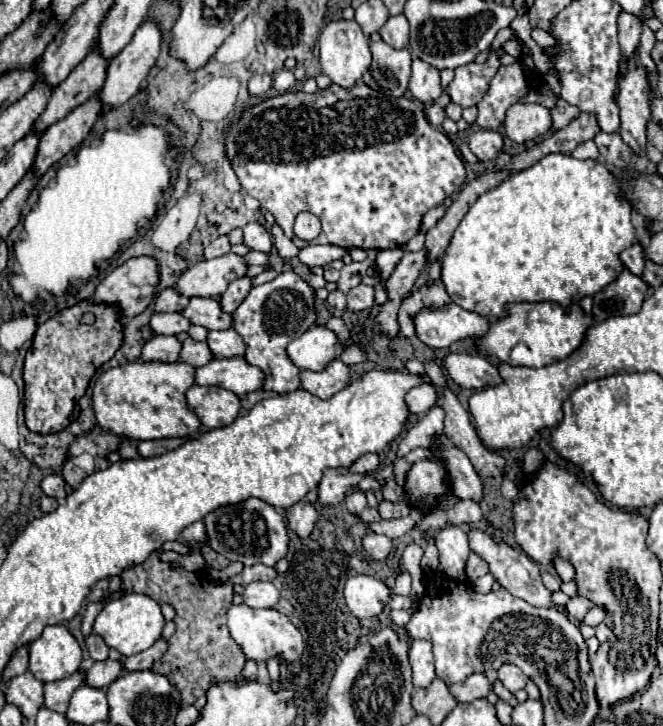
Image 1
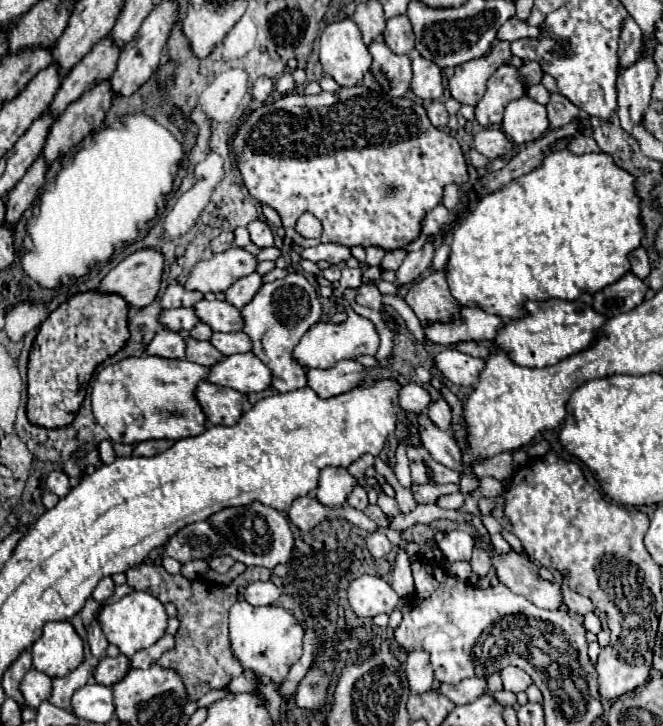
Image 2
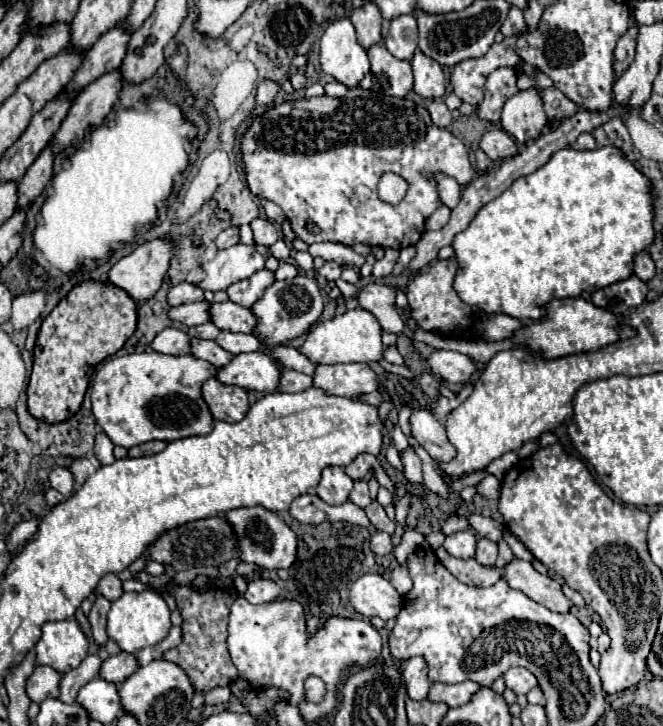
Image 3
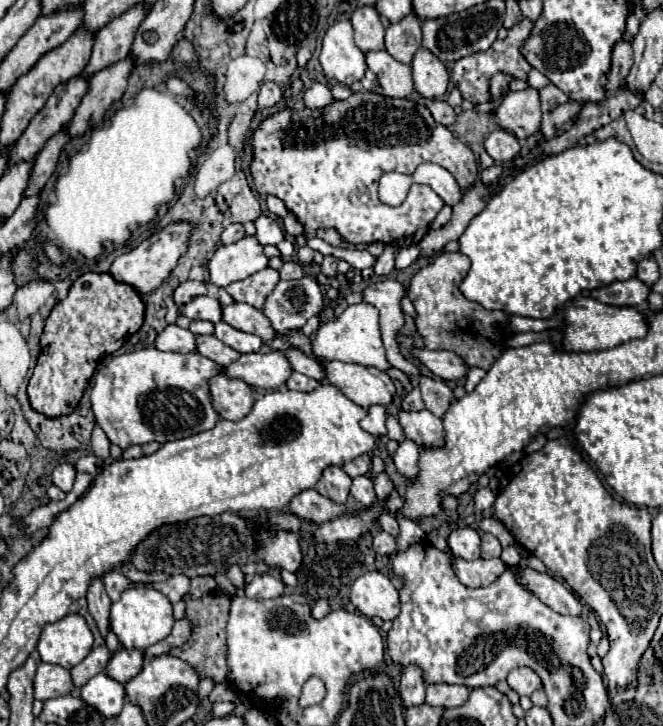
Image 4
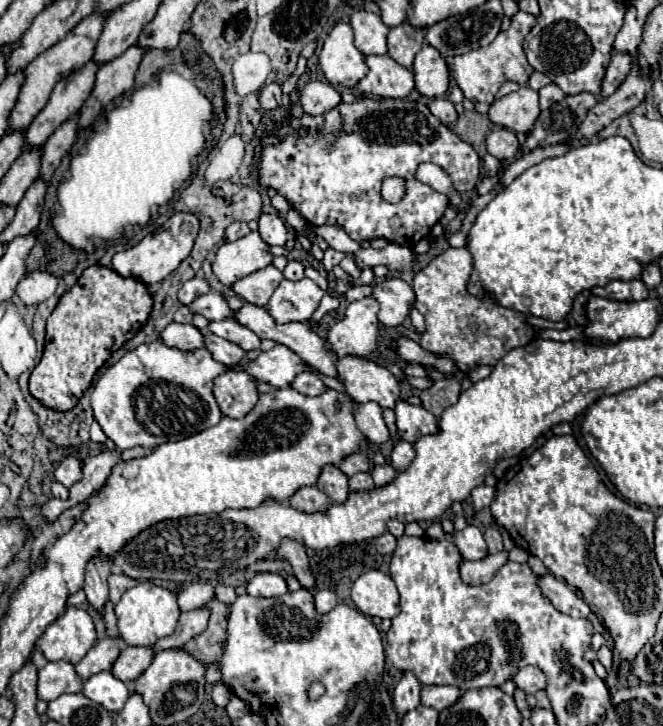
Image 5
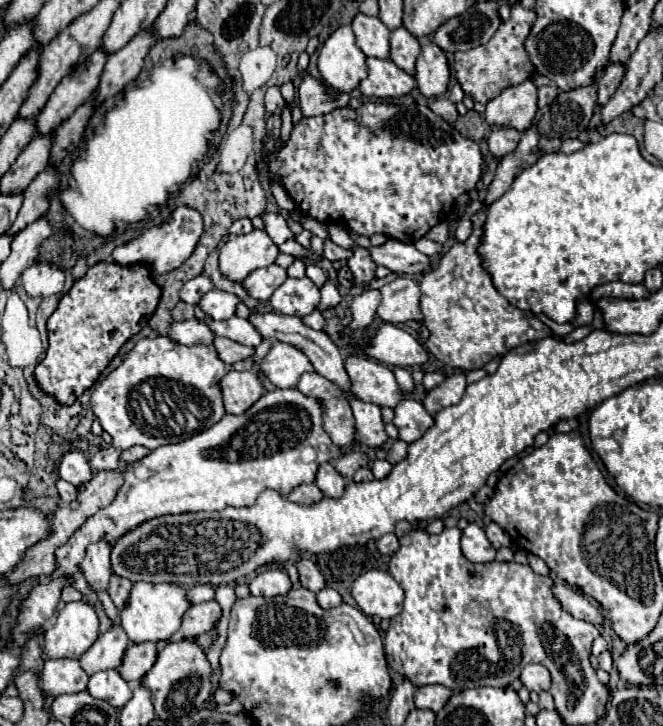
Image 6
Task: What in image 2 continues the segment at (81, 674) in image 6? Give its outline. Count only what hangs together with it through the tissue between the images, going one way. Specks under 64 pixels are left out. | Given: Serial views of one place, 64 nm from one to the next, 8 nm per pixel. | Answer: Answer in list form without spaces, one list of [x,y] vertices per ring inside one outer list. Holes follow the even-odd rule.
[[[30,668],[20,682],[20,692],[24,696],[26,708],[36,710],[44,700],[48,700],[50,690],[52,690],[52,678],[44,676],[42,672],[36,672],[34,668]]]

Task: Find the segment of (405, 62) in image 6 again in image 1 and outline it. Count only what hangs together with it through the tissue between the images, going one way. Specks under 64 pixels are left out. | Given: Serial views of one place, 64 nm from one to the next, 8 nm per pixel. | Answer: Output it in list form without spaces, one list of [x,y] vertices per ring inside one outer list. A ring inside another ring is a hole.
[[[390,16],[388,22],[382,26],[380,36],[392,48],[406,48],[408,46],[408,20],[400,16]]]

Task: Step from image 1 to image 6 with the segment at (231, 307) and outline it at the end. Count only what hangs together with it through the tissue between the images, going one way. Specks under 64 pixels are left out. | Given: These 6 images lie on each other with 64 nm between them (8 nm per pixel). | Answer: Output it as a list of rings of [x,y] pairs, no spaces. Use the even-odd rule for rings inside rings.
[[[278,264],[266,266],[266,268],[258,268],[254,272],[250,272],[244,280],[242,286],[248,292],[248,296],[252,296],[254,300],[260,302],[268,302],[270,296],[274,294],[274,290],[286,280],[286,270],[280,268]]]

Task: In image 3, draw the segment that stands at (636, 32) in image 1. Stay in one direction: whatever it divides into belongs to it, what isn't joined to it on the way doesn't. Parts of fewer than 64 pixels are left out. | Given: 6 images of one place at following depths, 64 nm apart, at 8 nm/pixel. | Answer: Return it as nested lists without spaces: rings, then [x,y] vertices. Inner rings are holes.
[[[630,24],[630,28],[626,30],[626,34],[618,40],[618,46],[614,50],[614,72],[616,76],[624,74],[628,70],[628,66],[632,64],[634,56],[636,56],[636,38],[638,38],[638,26]]]

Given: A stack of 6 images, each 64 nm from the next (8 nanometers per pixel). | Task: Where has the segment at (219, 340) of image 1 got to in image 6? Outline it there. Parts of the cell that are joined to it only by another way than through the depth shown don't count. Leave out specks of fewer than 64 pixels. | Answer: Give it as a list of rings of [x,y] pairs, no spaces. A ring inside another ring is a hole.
[[[232,316],[228,320],[222,320],[222,322],[216,322],[216,320],[208,320],[206,322],[208,328],[216,334],[216,336],[226,336],[242,346],[252,346],[256,348],[260,344],[260,334],[252,328],[252,324],[244,318],[238,318],[238,316]]]

